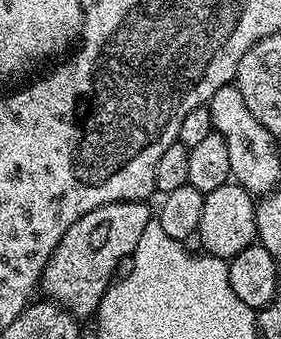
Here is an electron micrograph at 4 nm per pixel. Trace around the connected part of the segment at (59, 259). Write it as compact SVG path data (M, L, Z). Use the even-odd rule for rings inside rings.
M121 200L93 210L85 214L85 218L77 218L77 222L65 230L65 238L57 242L57 250L53 250L45 266L42 295L66 308L76 318L94 317L103 295L116 279L117 262L134 253L145 226L153 219L153 208L149 205L142 200Z

